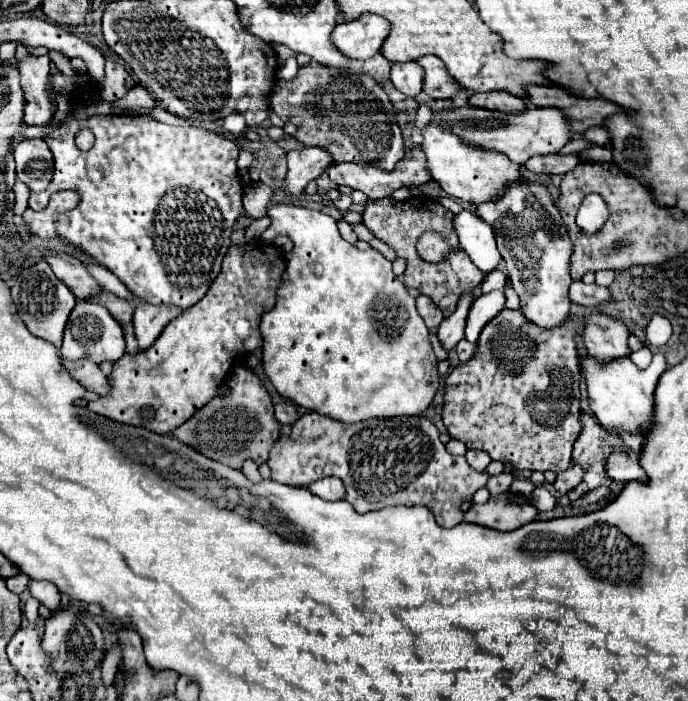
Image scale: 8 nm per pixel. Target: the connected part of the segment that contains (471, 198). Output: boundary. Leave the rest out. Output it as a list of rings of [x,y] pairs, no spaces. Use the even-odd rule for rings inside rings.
[[[440,122],[426,124],[426,128],[422,128],[422,138],[424,140],[420,148],[426,154],[426,168],[432,174],[432,180],[436,180],[450,198],[480,204],[500,196],[510,182],[522,180],[518,164],[512,164],[508,158],[504,158],[504,154],[496,150],[484,150],[480,146],[464,142],[446,124]]]

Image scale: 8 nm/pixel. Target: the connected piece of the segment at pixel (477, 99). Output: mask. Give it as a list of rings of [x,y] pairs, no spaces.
[[[502,90],[472,94],[468,98],[468,104],[478,106],[478,108],[494,108],[494,110],[502,110],[502,112],[520,112],[526,108],[522,98],[512,96],[510,92],[502,92]]]

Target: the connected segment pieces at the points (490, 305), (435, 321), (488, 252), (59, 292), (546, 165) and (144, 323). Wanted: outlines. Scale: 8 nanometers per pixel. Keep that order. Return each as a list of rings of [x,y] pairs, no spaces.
[[[494,290],[488,294],[480,294],[468,314],[468,322],[466,322],[466,340],[468,342],[476,342],[480,336],[480,330],[492,320],[492,316],[496,316],[500,310],[506,308],[506,298],[502,290]]]
[[[418,296],[416,298],[416,308],[418,308],[418,314],[424,318],[426,326],[436,332],[436,328],[440,326],[440,322],[444,318],[442,312],[440,312],[440,308],[428,296]]]
[[[462,210],[454,216],[454,230],[460,238],[460,248],[482,272],[492,272],[498,266],[502,256],[494,242],[494,230],[484,220]]]
[[[38,262],[30,268],[20,270],[20,274],[12,286],[12,300],[18,306],[18,316],[22,318],[22,322],[34,336],[44,338],[44,340],[56,344],[58,348],[62,346],[62,332],[64,332],[66,320],[78,300],[72,294],[72,290],[54,276],[52,268],[46,262]]]
[[[548,154],[548,156],[538,156],[534,160],[526,162],[526,168],[540,174],[566,174],[574,170],[580,164],[580,158],[576,154]]]
[[[140,302],[134,308],[134,318],[132,318],[134,334],[136,334],[140,350],[148,348],[160,336],[164,326],[172,318],[176,318],[180,312],[182,310],[176,306],[152,306],[152,304]]]

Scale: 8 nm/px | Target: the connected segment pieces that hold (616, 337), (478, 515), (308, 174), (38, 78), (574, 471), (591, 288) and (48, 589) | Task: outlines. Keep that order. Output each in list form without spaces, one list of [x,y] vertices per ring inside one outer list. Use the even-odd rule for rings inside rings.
[[[592,314],[586,320],[582,338],[588,354],[598,364],[606,364],[630,354],[626,326],[606,314]]]
[[[520,494],[490,496],[486,504],[472,504],[464,520],[494,530],[516,530],[536,518],[538,510]]]
[[[310,146],[302,150],[288,152],[288,176],[284,190],[292,196],[300,196],[306,184],[318,178],[332,164],[332,156],[328,150]]]
[[[28,56],[18,60],[22,72],[24,94],[28,94],[24,122],[28,126],[48,124],[52,120],[52,90],[48,88],[48,74],[50,74],[50,60],[48,56]]]
[[[572,464],[568,470],[558,474],[558,478],[554,482],[554,488],[560,494],[568,494],[570,490],[574,490],[582,482],[582,476],[584,476],[584,468],[580,464]]]
[[[572,282],[570,286],[570,300],[582,306],[600,306],[604,302],[612,300],[612,292],[606,286],[598,284],[584,284],[584,282]]]
[[[32,580],[32,582],[28,584],[28,590],[30,590],[32,598],[36,598],[36,600],[38,600],[42,606],[46,606],[48,610],[56,610],[56,608],[58,608],[62,594],[58,592],[58,588],[56,588],[54,584]]]

